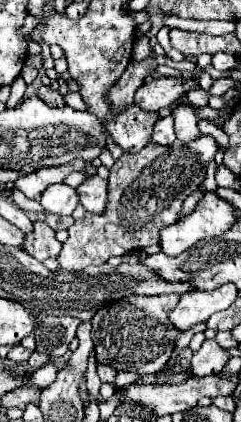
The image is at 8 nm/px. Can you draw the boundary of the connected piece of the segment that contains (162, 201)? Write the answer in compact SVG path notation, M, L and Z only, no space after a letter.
M204 135L200 141L188 145L182 141L174 141L172 145L150 143L136 155L124 153L110 169L104 213L86 213L84 219L70 225L70 237L58 255L60 269L80 271L88 265L102 265L114 255L134 253L160 243L160 229L178 221L184 199L202 185L206 165L214 159L216 151L216 141Z

